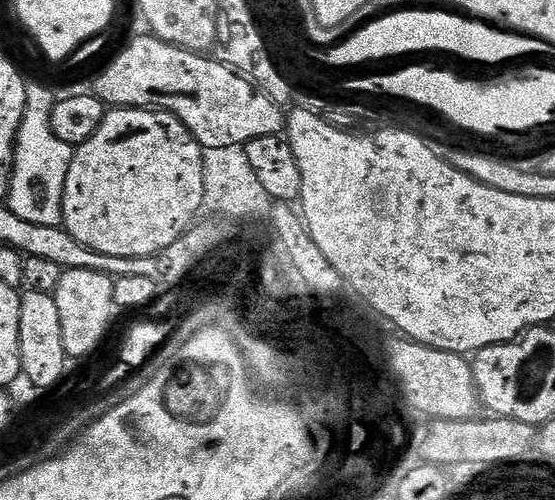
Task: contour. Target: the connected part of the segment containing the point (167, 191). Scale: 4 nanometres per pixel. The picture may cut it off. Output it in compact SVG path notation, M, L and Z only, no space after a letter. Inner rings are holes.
M113 107L105 111L98 130L92 137L79 145L72 153L70 170L66 174L66 186L64 187L64 218L62 226L82 246L94 250L98 254L117 256L118 258L138 258L139 256L157 256L166 246L174 243L179 236L183 236L189 228L193 227L196 215L201 215L203 206L203 184L204 184L204 151L200 143L186 130L186 126L174 114L169 112L157 112L151 108L118 108Z

